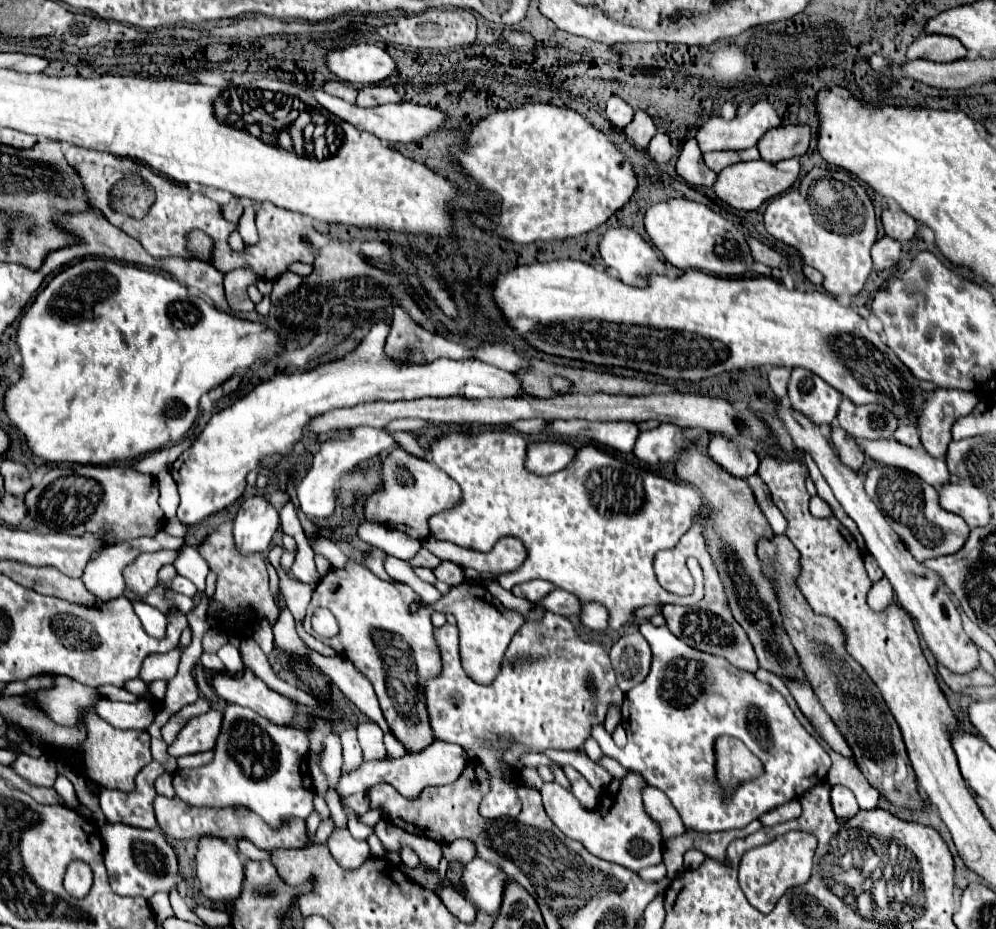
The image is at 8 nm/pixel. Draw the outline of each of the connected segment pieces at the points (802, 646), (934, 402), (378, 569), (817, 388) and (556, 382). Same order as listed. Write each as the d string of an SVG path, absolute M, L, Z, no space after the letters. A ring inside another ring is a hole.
M775 535L771 541L763 539L757 549L759 549L759 559L763 561L765 571L775 577L785 631L791 637L791 643L797 655L801 657L801 667L815 695L819 697L819 703L823 705L827 715L833 719L833 723L839 727L841 735L847 739L855 755L855 763L859 765L867 781L891 805L899 809L903 807L911 811L923 811L925 801L917 791L915 773L909 763L897 721L893 721L891 711L887 709L879 689L869 679L865 669L847 653L843 629L833 619L815 615L795 583L795 579L799 577L799 551L783 535ZM901 763L905 763L905 773L899 773L899 777L895 777L897 767Z
M935 389L925 393L917 427L921 431L921 443L929 455L943 457L947 453L953 423L959 417L969 415L969 411L977 405L977 399L979 397L975 393L957 389Z
M373 547L367 555L365 555L365 561L363 561L363 565L367 567L367 569L371 569L379 579L385 579L385 581L389 581L391 577L387 575L387 571L385 571L385 567L383 567L383 557L385 557L387 553L385 551L381 551L381 549L377 549L377 547Z
M793 369L789 379L789 401L795 411L803 413L817 425L835 421L841 393L807 369Z
M551 377L551 389L557 393L557 395L569 395L571 393L571 381L565 379L565 377Z

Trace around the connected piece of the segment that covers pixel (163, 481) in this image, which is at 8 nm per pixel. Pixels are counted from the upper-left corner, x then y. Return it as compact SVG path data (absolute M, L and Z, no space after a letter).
M161 471L157 475L157 481L161 485L161 489L159 489L159 505L165 511L165 517L171 519L171 517L175 517L175 511L179 507L177 485L175 485L175 481L173 481L173 477L171 477L169 471Z

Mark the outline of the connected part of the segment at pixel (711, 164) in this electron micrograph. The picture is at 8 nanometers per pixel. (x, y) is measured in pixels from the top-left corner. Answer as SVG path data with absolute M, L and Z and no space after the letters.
M751 147L747 151L713 151L713 153L705 153L703 159L705 159L705 165L711 171L719 173L729 165L735 165L735 163L741 163L741 161L759 159L759 151L757 151L757 147Z

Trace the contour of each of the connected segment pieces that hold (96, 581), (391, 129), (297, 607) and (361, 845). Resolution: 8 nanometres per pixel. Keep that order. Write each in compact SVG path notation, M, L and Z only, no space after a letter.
M159 531L155 536L144 536L143 539L131 539L131 543L117 543L117 545L111 545L111 547L105 547L103 551L99 551L99 555L89 561L85 573L83 573L83 583L85 587L95 593L99 599L103 601L111 601L111 599L117 599L119 595L123 595L123 589L125 589L125 581L123 581L123 569L129 565L129 561L135 561L137 555L143 552L155 552L162 549L177 549L183 545L183 539L177 539L177 537L171 537L169 533L165 531Z
M315 89L313 91L313 97L319 101L321 107L325 107L327 111L331 111L333 115L337 115L339 119L351 123L353 127L357 129L363 129L363 131L369 131L373 135L377 135L379 139L383 141L389 141L389 143L397 143L397 141L403 141L403 143L409 143L409 141L417 141L425 135L429 135L431 131L437 131L445 125L447 121L447 115L437 111L437 109L431 109L431 107L425 107L425 105L417 105L417 103L409 103L409 101L401 101L401 103L387 103L387 105L379 105L379 107L357 107L357 105L351 105L339 97L333 97L333 95L327 95L325 91L321 89Z
M273 547L267 557L269 557L271 565L275 567L275 571L277 571L277 575L279 575L279 591L281 591L281 595L283 595L283 599L285 599L285 605L287 605L289 611L293 613L295 621L299 621L299 619L303 619L303 615L305 615L305 609L307 609L309 601L311 601L311 593L315 591L317 583L309 583L309 585L307 585L307 583L301 583L301 581L291 579L291 577L285 573L285 569L281 567L281 563L279 563L281 555L283 555L283 549Z
M335 829L329 837L329 849L331 849L331 855L337 859L337 863L343 865L345 869L361 867L363 859L371 855L367 841L353 839L349 829Z

